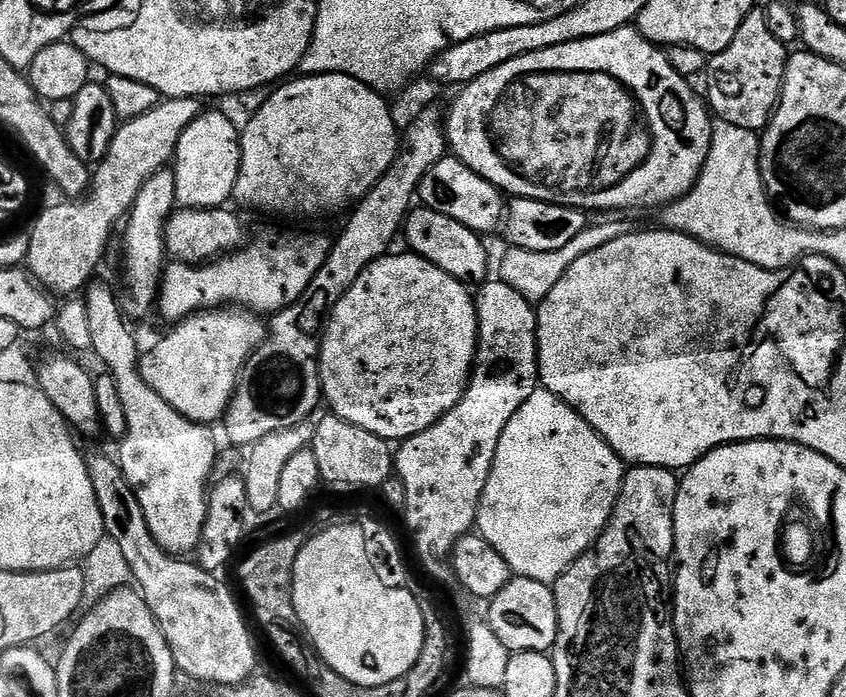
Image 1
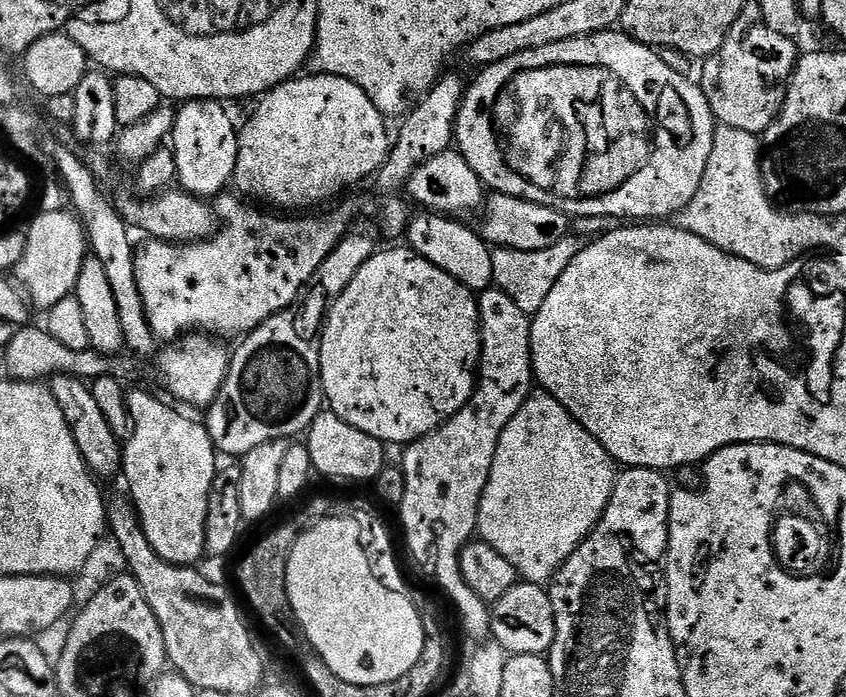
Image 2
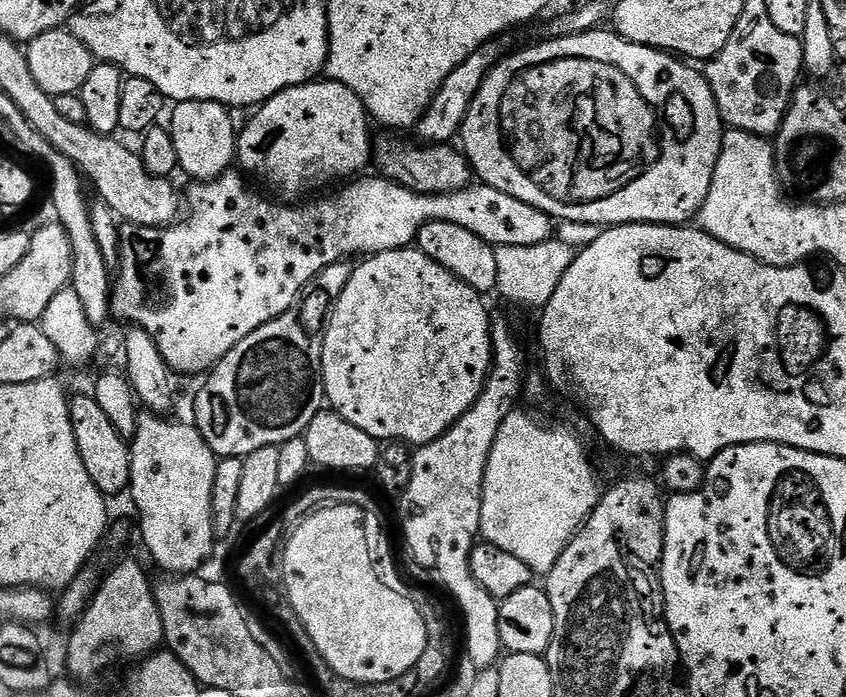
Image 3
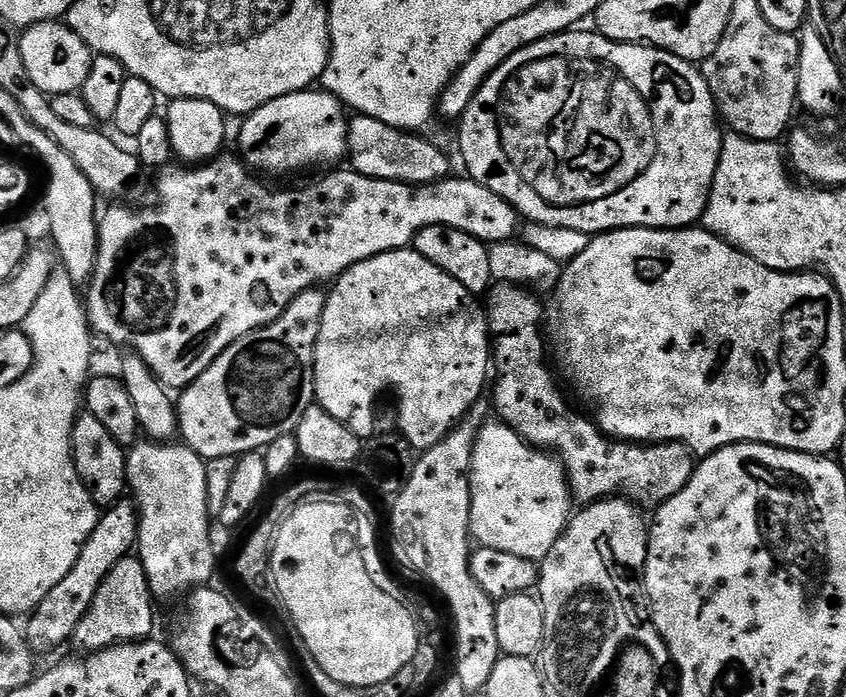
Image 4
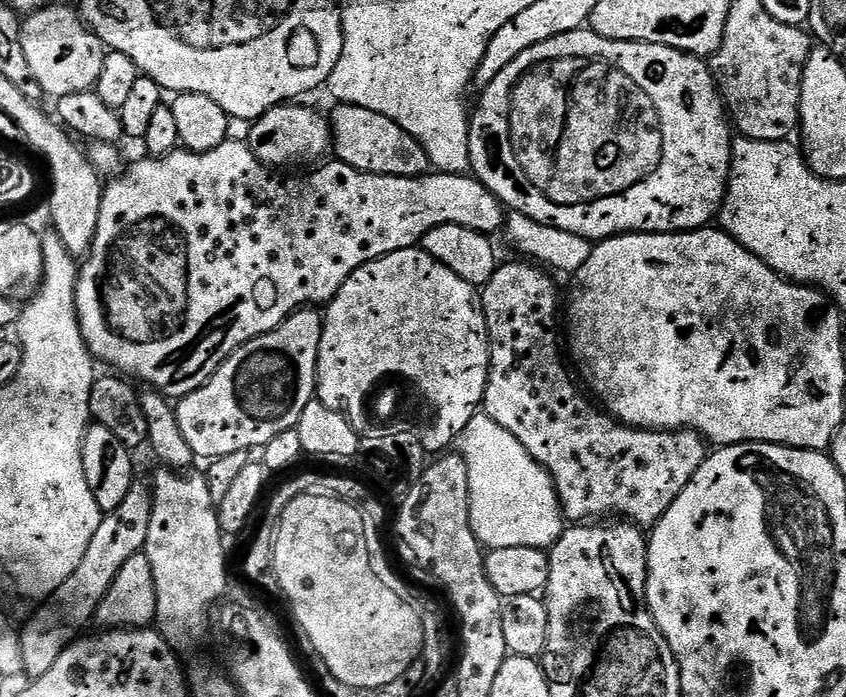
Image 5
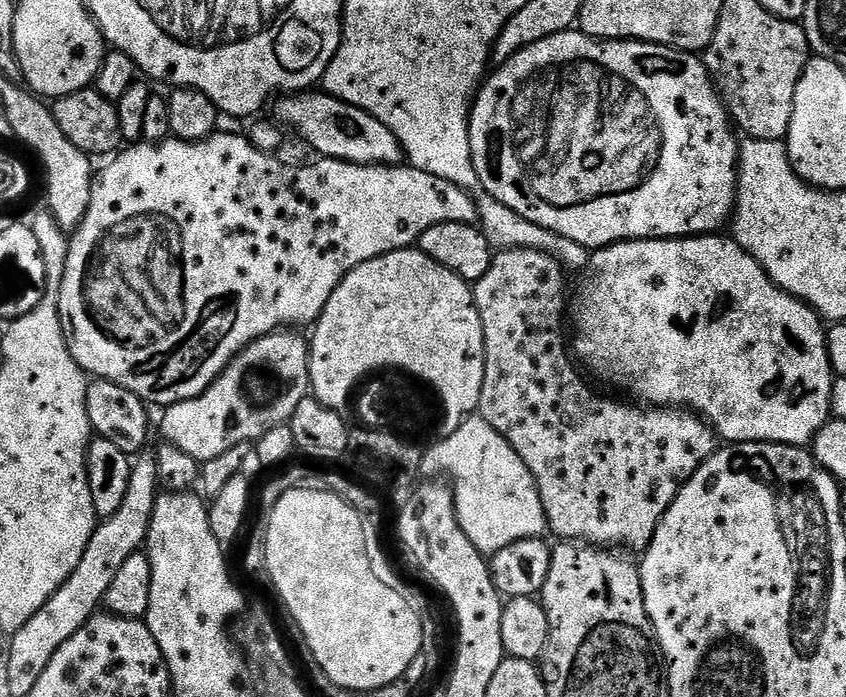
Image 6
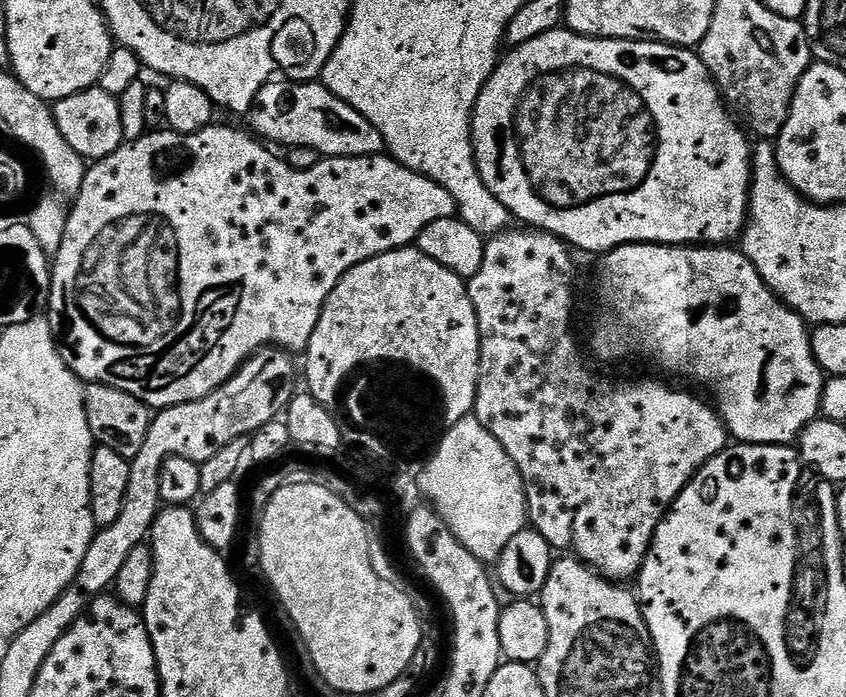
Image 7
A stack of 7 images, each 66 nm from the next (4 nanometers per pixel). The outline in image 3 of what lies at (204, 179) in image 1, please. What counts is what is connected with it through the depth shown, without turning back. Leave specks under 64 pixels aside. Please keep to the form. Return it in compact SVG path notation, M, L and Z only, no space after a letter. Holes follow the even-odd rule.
M186 100L175 105L170 131L179 171L199 182L215 180L233 167L238 156L238 128L232 125L229 109L209 100Z

